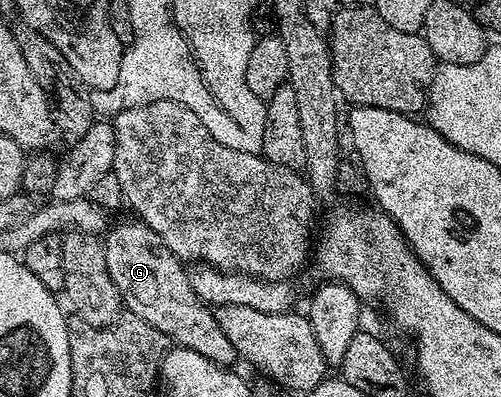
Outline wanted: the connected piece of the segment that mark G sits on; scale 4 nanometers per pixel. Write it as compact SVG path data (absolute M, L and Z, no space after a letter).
M133 221L113 225L103 243L108 272L127 313L156 328L175 345L197 352L218 366L233 367L238 357L232 342L220 328L214 310L191 288L189 273L182 260L144 222Z

